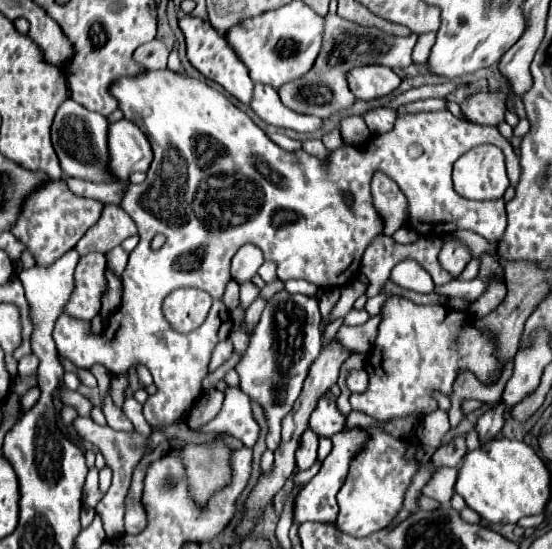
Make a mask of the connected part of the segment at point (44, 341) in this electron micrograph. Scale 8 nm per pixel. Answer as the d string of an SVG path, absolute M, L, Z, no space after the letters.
M73 249L73 251L67 251L51 267L39 267L35 265L19 273L19 281L23 283L25 297L27 297L27 303L29 303L29 317L33 321L31 351L33 351L33 355L39 357L39 371L41 371L43 359L49 357L51 353L57 353L53 337L51 337L51 331L53 331L55 319L61 315L61 311L65 309L65 305L67 305L67 301L69 301L69 297L73 293L73 285L75 285L73 271L75 271L77 261L79 261L79 253Z

